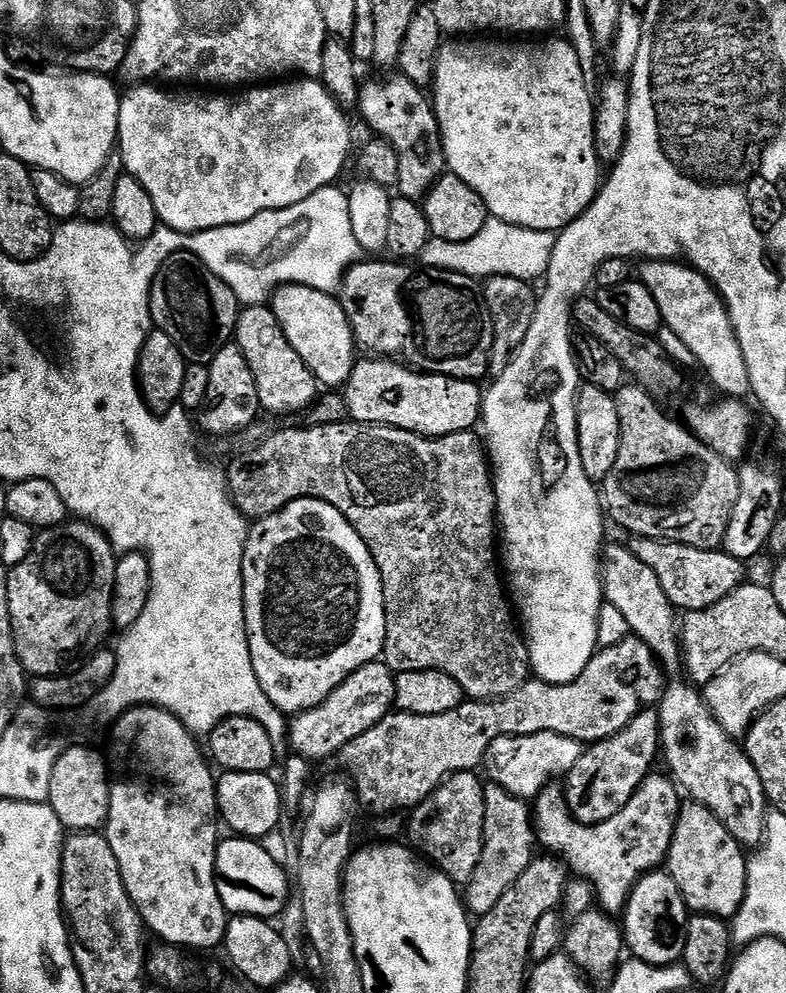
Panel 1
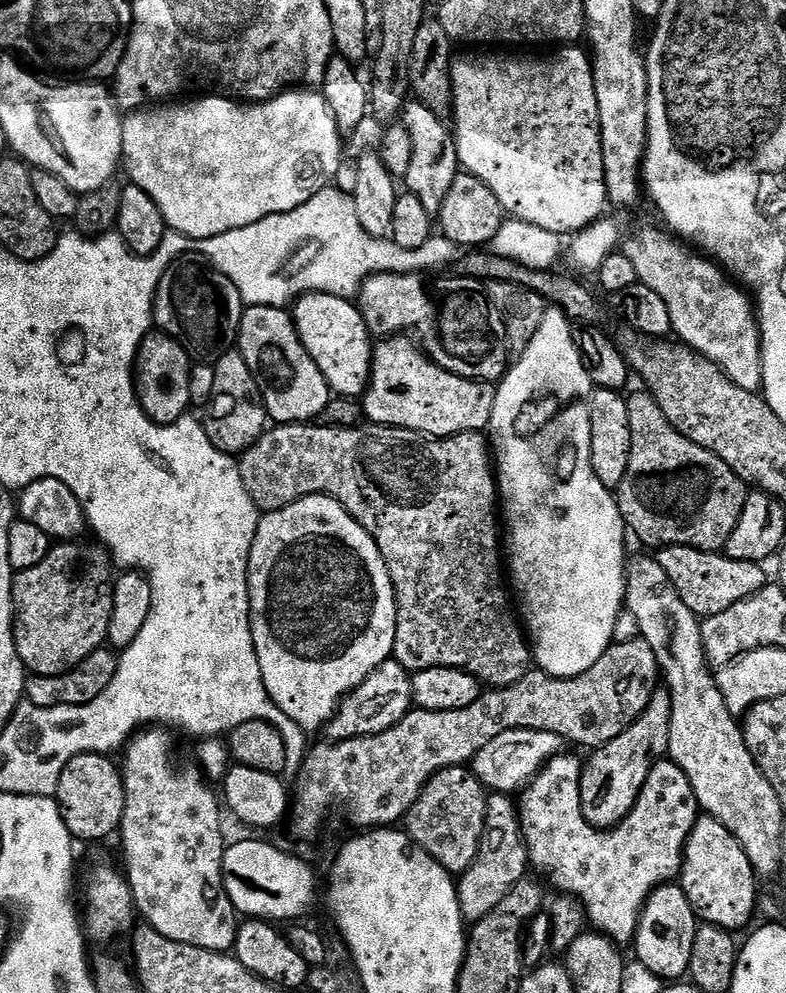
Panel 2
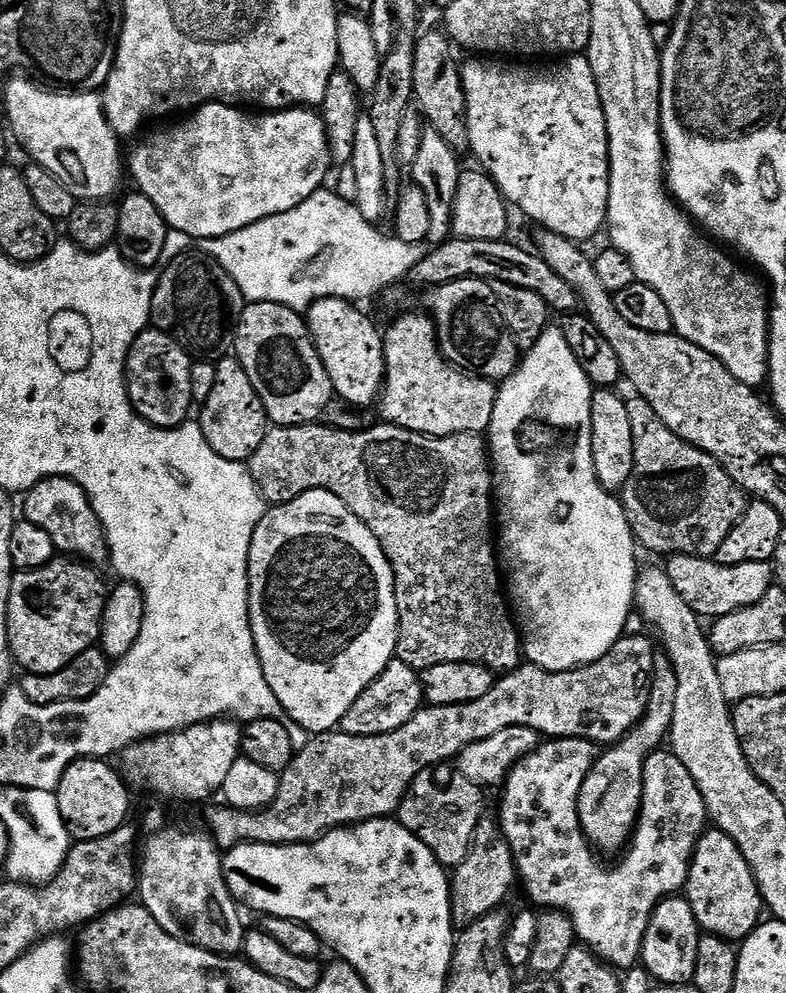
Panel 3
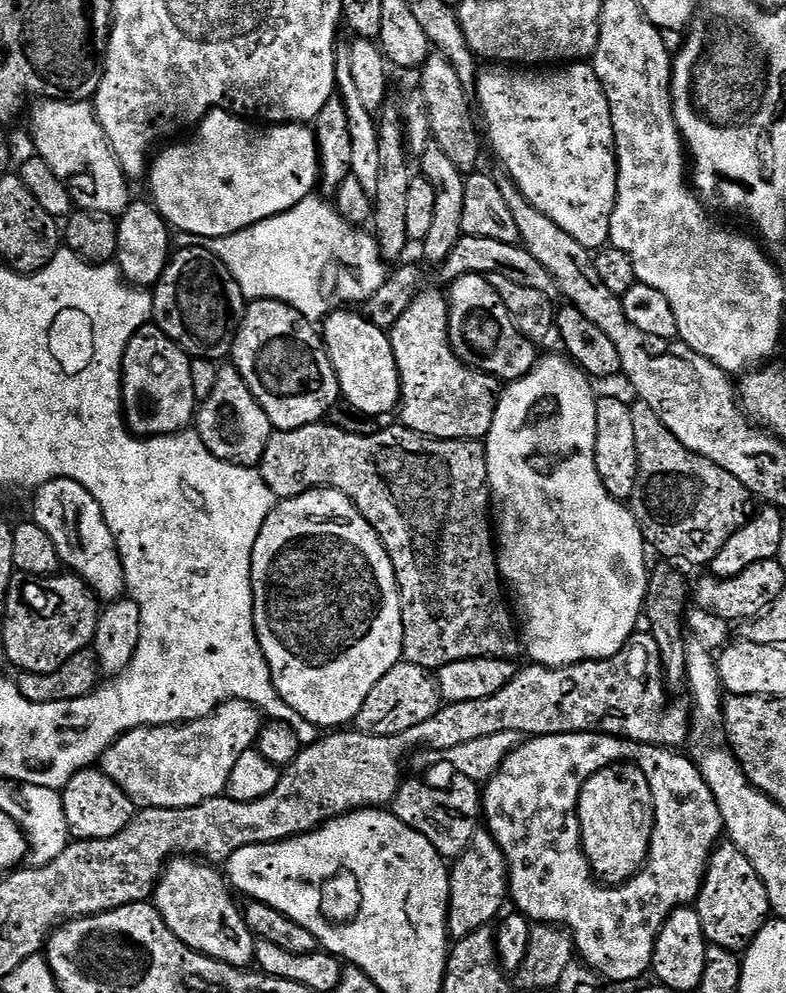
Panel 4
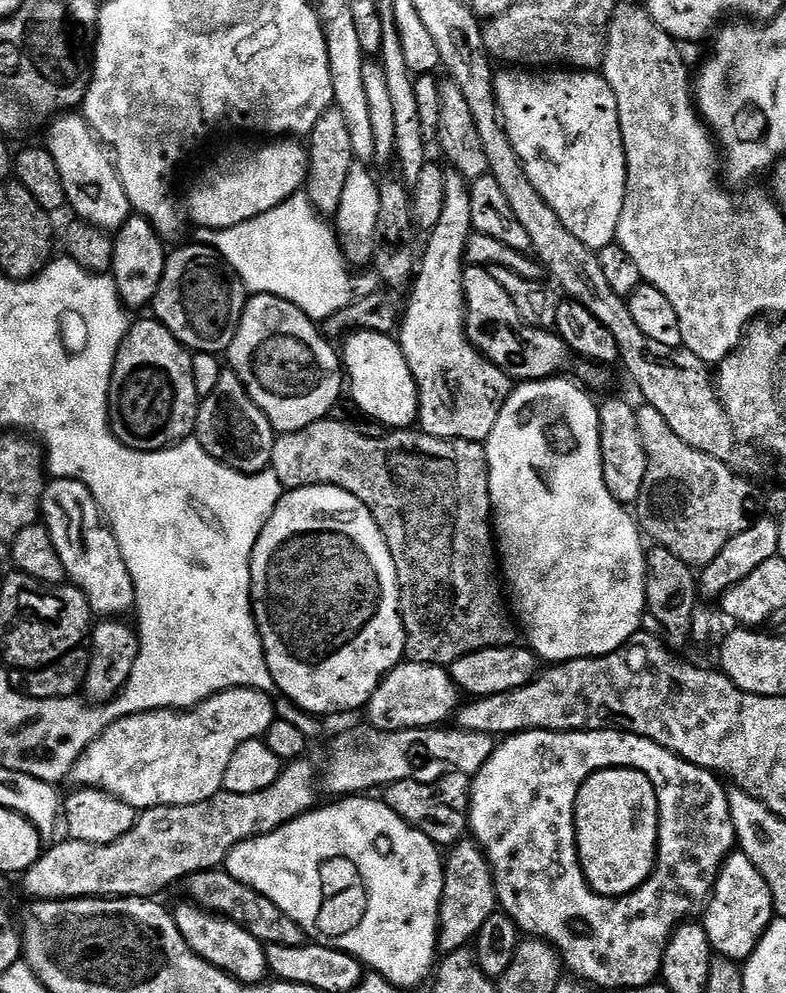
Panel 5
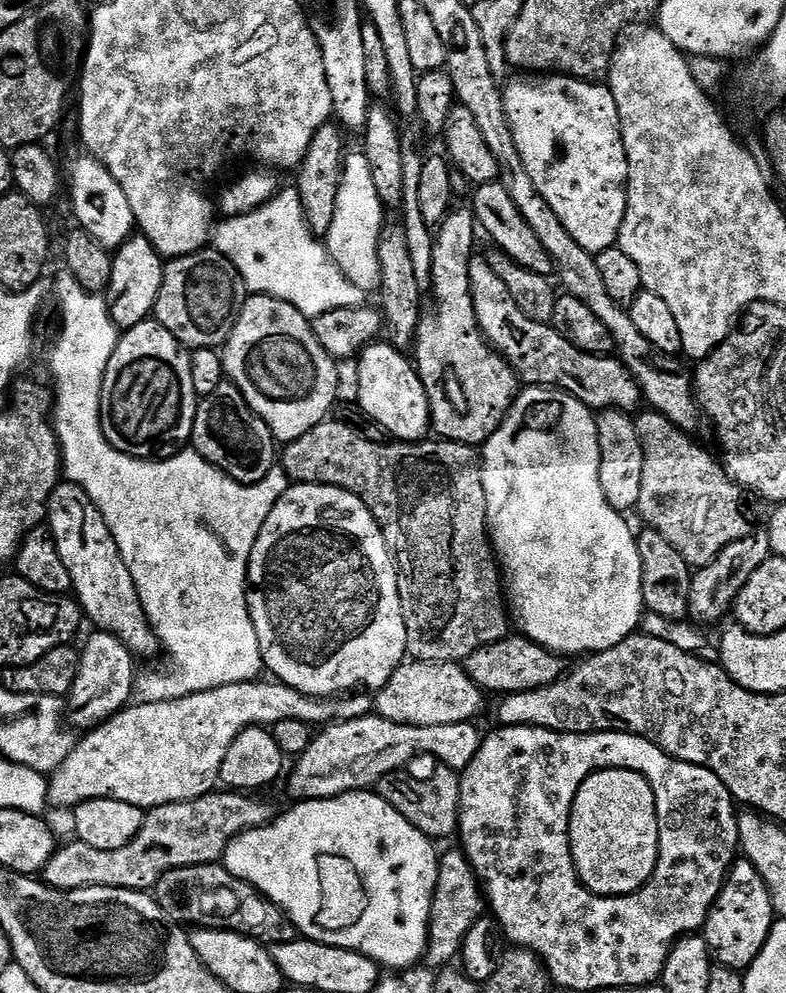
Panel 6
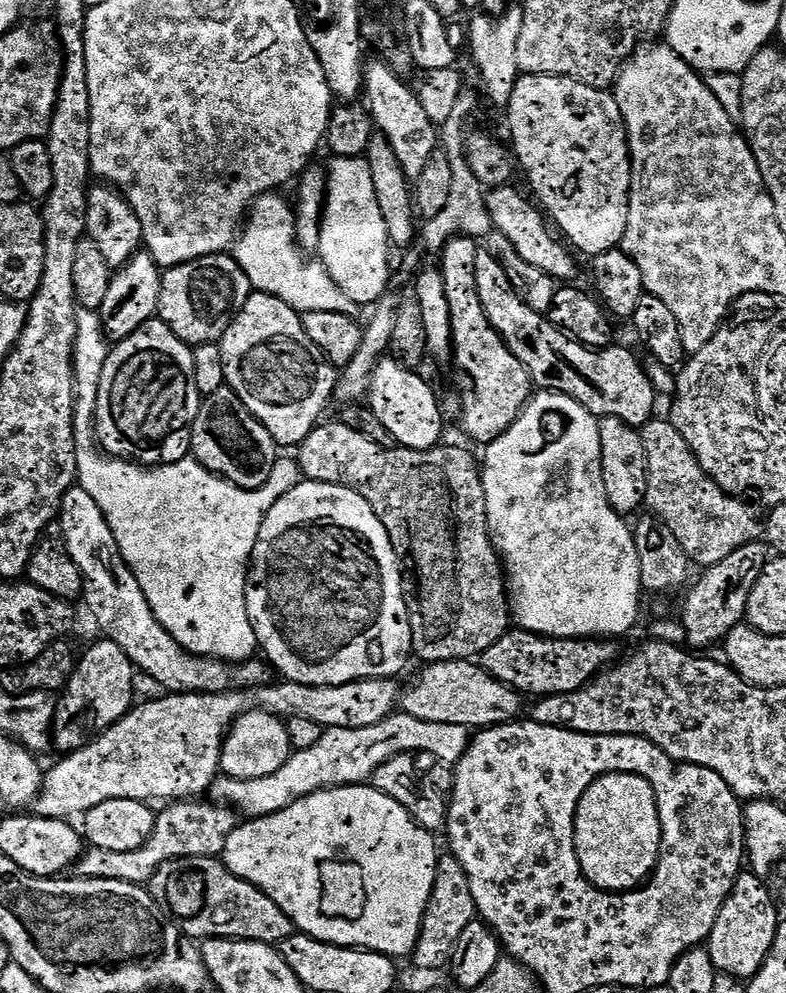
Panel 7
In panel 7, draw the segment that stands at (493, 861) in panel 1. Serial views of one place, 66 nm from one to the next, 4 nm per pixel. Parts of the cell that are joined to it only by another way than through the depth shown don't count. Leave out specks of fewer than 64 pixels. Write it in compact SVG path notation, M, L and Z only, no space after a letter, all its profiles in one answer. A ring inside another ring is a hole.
M444 854L436 861L434 886L428 899L428 905L422 918L420 936L412 947L410 961L416 968L424 972L436 972L439 968L447 969L452 963L452 951L462 935L462 930L477 919L474 894L470 894L470 878L466 878L466 870L462 870L462 862L451 854Z

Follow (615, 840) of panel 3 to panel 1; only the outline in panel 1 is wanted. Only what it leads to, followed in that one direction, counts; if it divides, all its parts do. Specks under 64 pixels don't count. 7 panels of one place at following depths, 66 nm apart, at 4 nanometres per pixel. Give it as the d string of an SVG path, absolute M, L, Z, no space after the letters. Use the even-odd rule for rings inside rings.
M642 710L618 734L605 740L597 740L595 744L587 747L582 758L574 766L574 770L566 777L566 795L574 818L583 824L601 824L606 822L606 818L614 818L614 814L618 814L618 810L622 810L622 806L630 802L638 786L653 771L652 763L655 762L656 756L658 760L661 752L660 714L656 710Z

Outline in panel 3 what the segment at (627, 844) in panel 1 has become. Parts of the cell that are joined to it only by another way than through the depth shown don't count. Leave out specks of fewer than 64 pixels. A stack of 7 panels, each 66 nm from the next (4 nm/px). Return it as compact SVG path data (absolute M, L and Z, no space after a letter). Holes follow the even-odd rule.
M545 739L508 772L502 785L504 793L500 796L498 819L514 854L519 883L522 888L524 884L524 892L537 904L535 907L565 912L573 920L577 941L583 947L589 948L605 964L627 970L640 964L646 926L650 926L654 910L668 897L685 891L692 855L700 836L709 827L710 817L698 782L690 778L690 770L682 766L680 759L671 750L649 751L648 759L644 761L644 793L635 833L623 853L624 861L607 868L580 829L578 814L578 794L582 782L586 782L586 774L590 774L596 764L597 755L597 745L590 740Z

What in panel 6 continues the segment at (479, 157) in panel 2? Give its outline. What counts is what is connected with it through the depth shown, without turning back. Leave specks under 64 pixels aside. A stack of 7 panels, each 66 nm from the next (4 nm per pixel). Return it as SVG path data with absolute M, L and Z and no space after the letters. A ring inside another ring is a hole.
M524 74L521 80L509 79L503 85L504 105L522 162L538 186L538 194L546 198L550 210L558 214L562 226L570 230L570 238L593 254L617 247L628 205L628 159L618 118L614 94L607 86L591 80L559 74Z

